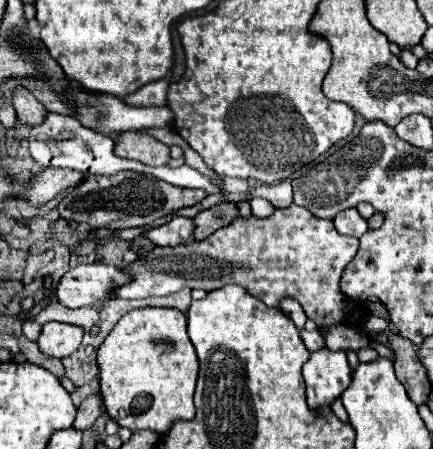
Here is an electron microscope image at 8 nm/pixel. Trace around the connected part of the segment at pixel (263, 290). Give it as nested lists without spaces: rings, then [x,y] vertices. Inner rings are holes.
[[[290,204],[282,210],[276,208],[268,218],[254,214],[248,218],[236,216],[236,220],[202,242],[156,246],[148,254],[140,254],[136,262],[124,268],[132,280],[122,288],[114,288],[112,296],[132,300],[168,296],[182,288],[202,288],[210,292],[226,284],[238,284],[266,306],[278,306],[284,296],[298,300],[306,316],[318,322],[320,332],[340,322],[360,326],[366,318],[364,304],[346,300],[340,292],[340,274],[356,250],[358,240],[338,234],[332,220],[316,218],[306,208]]]

